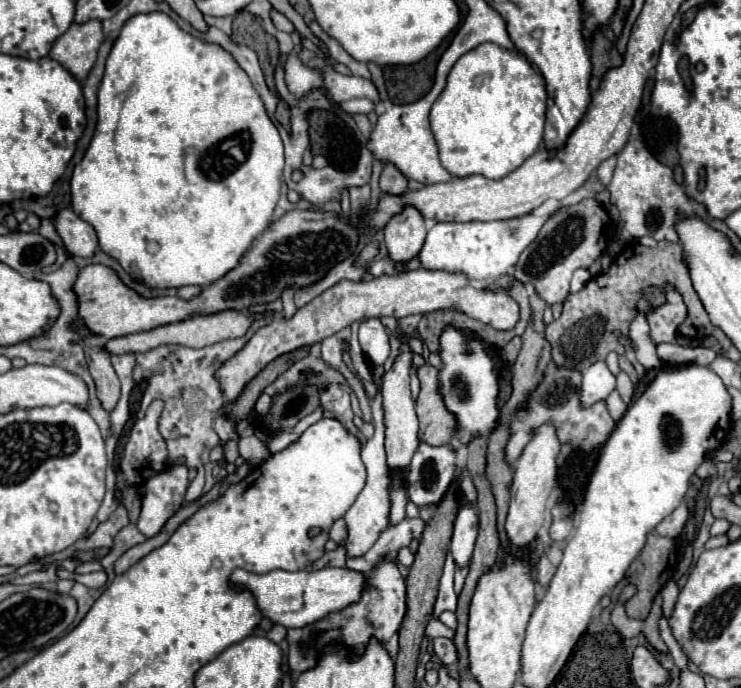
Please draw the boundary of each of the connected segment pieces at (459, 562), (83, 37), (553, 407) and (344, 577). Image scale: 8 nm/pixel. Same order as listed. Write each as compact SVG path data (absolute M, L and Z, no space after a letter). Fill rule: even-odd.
M465 503L457 513L455 531L451 539L451 555L457 567L467 567L471 563L475 539L477 539L477 509Z
M101 21L71 23L71 27L55 41L49 57L59 61L71 75L79 81L91 71L99 45L103 43L103 25Z
M559 367L559 369L553 369L545 375L543 383L529 395L527 407L513 415L511 439L509 439L509 445L505 449L505 459L509 463L513 463L521 455L521 449L529 443L533 431L539 425L549 423L549 421L555 423L555 429L557 429L557 435L559 435L561 443L571 443L573 447L579 447L583 451L591 451L593 447L603 445L607 441L609 433L615 427L615 421L611 419L611 415L605 407L605 401L599 401L593 407L583 409L581 403L579 403L579 393L577 393L579 387L581 387L581 373L579 371Z
M325 567L321 571L283 571L275 569L269 573L249 573L235 569L231 581L239 589L249 589L259 605L259 611L269 617L273 623L279 623L287 629L299 629L327 617L329 613L341 611L361 599L367 575L361 571L351 571L347 567Z

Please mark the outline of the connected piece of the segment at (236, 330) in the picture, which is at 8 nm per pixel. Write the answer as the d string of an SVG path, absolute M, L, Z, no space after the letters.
M223 311L223 313L215 313L215 315L195 315L189 317L181 323L169 323L169 325L161 325L157 329L145 331L145 333L133 333L133 335L125 335L125 337L117 337L111 339L105 347L109 349L109 353L113 355L123 355L123 353L145 353L149 349L155 349L159 345L167 345L167 343L175 343L175 345L185 345L185 347L207 347L231 337L243 337L245 331L249 329L251 321L257 319L259 315L241 315L237 311Z

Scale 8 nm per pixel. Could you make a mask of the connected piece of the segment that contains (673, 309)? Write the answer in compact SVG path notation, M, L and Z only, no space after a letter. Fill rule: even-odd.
M667 287L667 303L659 309L653 309L647 317L651 327L651 339L655 343L671 343L677 337L677 327L687 317L683 299L673 287Z

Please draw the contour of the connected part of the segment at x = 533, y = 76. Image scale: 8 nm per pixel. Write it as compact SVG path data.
M481 43L453 65L447 77L447 87L431 109L431 129L439 145L443 167L453 177L467 177L477 173L487 179L501 179L509 175L541 147L545 109L547 91L543 85L543 77L533 67L533 63L521 57L517 51L501 49L495 43Z

